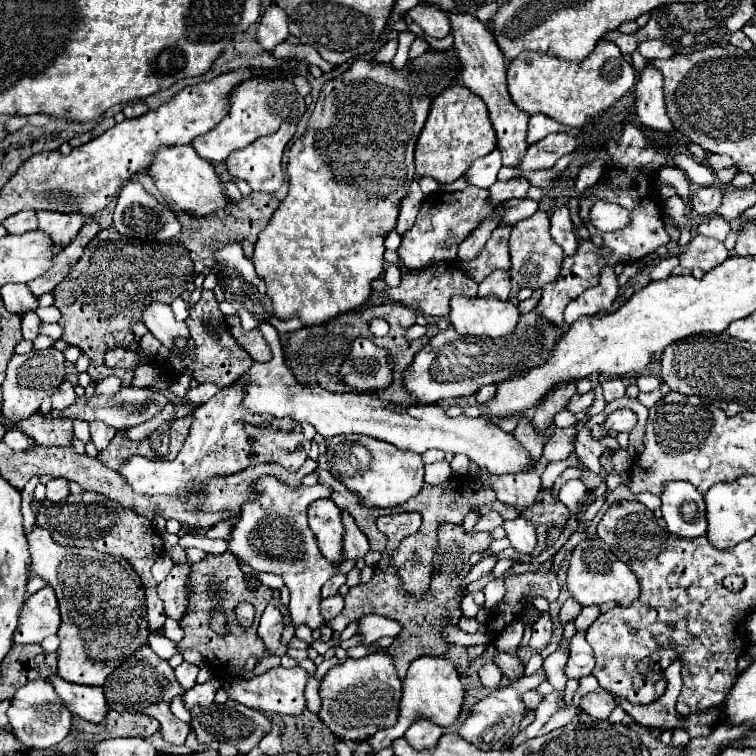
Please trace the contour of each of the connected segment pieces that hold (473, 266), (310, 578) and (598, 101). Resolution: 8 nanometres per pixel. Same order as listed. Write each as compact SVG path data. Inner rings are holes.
M499 226L493 230L489 242L483 246L483 250L469 262L463 262L463 260L457 260L457 268L473 278L477 284L483 282L483 278L487 274L491 274L493 270L497 268L509 268L511 262L509 262L509 248L507 248L507 242L509 242L509 232L511 232L511 226Z
M263 476L255 482L257 498L243 504L243 512L239 514L239 524L231 532L229 552L239 556L257 572L279 574L285 580L285 586L291 590L291 622L295 626L307 624L311 630L321 628L323 618L319 612L319 590L321 586L337 572L347 574L355 567L355 560L346 560L335 568L329 560L325 560L317 548L317 540L307 524L307 506L317 498L329 496L329 486L301 486L289 488L273 476Z
M599 40L595 50L583 62L567 62L547 54L523 52L507 68L507 90L511 94L511 100L519 110L531 116L527 130L527 144L535 144L551 132L583 134L583 130L573 130L573 128L587 126L593 118L597 118L609 106L613 106L625 92L629 92L633 84L635 84L635 68L623 58L621 50L609 40Z

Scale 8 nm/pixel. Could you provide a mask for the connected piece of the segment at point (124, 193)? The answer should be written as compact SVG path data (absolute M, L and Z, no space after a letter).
M129 182L123 186L119 198L117 198L117 206L115 206L115 216L113 216L113 226L117 228L119 234L127 236L127 238L141 238L141 240L171 240L179 234L181 224L175 218L175 212L169 210L167 206L159 204L151 194L147 194L143 190L143 186L139 182Z

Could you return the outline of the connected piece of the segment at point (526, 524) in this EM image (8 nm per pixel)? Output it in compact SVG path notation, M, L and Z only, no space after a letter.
M519 516L515 520L505 522L503 528L507 530L507 538L511 540L511 546L517 548L519 554L531 554L533 552L533 548L537 544L537 530L535 530L533 522Z

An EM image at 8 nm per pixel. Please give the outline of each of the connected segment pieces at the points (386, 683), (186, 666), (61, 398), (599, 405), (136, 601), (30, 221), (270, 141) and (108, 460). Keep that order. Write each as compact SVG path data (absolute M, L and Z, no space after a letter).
M369 654L359 660L347 658L337 664L319 686L321 710L319 718L329 730L341 740L361 742L371 738L377 730L389 728L397 722L399 716L399 698L401 698L401 680L395 674L395 666L391 656L387 654Z
M183 662L181 666L177 666L177 668L175 668L177 682L181 684L181 688L183 688L185 692L187 692L187 690L191 690L191 688L195 686L197 672L199 672L199 668L197 668L197 666L193 666L193 664L189 664L189 662Z
M65 380L65 382L61 382L61 386L59 386L57 394L53 394L53 396L51 396L51 402L53 402L53 408L63 410L65 406L73 404L73 400L75 400L75 398L77 398L77 394L75 394L75 390L73 390L73 384Z
M597 383L594 387L593 387L593 391L595 393L595 399L592 403L592 405L590 406L590 408L588 409L588 414L581 419L578 423L577 423L577 432L579 432L583 426L585 425L585 423L593 416L601 413L605 407L606 407L606 402L603 398L603 389L600 383Z
M33 526L33 530L27 534L29 550L31 550L31 564L33 574L47 580L49 586L55 588L59 606L61 606L61 628L59 628L59 668L57 674L75 684L89 684L89 686L101 686L105 682L105 676L109 670L115 670L133 650L147 644L149 626L147 626L147 608L145 608L145 590L141 584L141 578L133 570L133 566L121 558L103 554L91 548L63 548L57 546L49 530L41 526Z
M25 210L25 212L17 212L11 218L7 218L3 222L3 226L9 230L9 234L25 234L31 230L37 230L37 216L35 210Z
M281 124L279 132L271 134L271 136L263 136L259 140L255 140L253 144L249 144L247 148L241 148L233 154L229 154L227 158L227 170L233 178L241 178L245 180L253 190L259 192L277 192L283 184L283 150L287 146L287 142L293 138L295 134L295 124Z
M117 433L115 438L111 440L109 448L105 448L99 454L99 462L103 466L109 466L111 470L119 470L123 466L123 462L127 462L131 456L145 456L145 458L155 458L155 450L149 446L149 440L139 440L133 442L125 434Z

